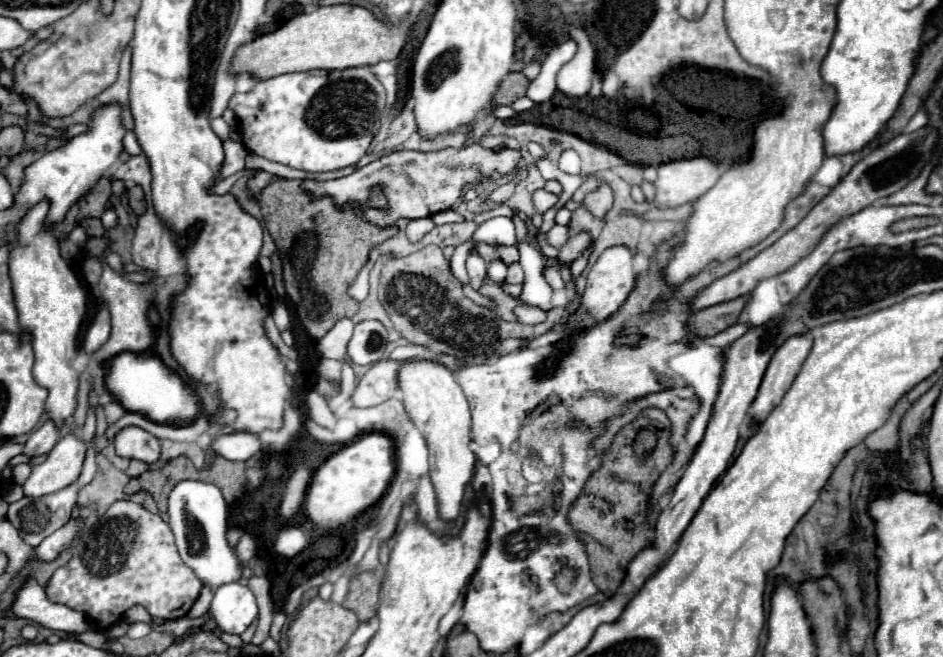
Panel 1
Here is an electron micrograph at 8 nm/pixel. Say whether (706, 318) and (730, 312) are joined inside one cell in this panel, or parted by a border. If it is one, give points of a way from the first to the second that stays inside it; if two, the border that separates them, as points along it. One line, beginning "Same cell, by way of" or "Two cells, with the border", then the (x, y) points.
Same cell, by way of (725, 310)

